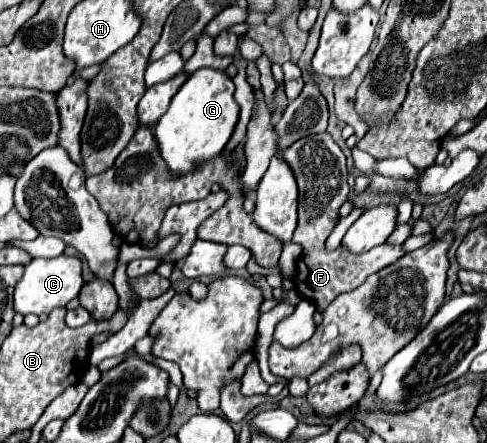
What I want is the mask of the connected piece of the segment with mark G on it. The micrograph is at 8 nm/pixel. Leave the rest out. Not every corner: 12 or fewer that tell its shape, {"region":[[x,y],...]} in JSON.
{"region":[[202,69],[154,127],[174,177],[216,159],[238,123],[234,83]]}

